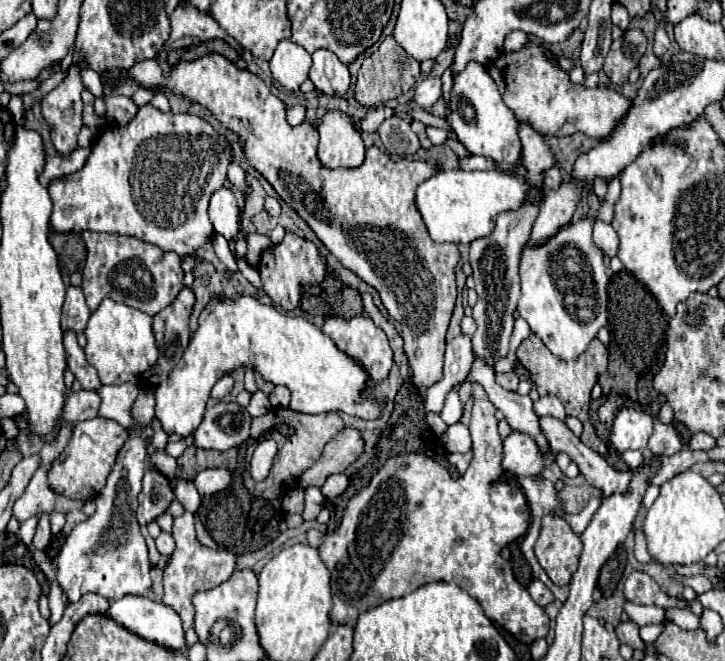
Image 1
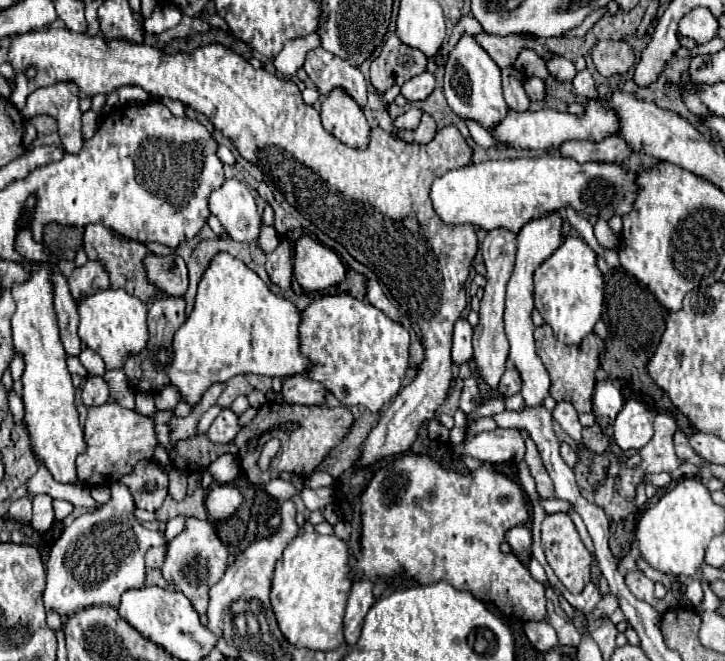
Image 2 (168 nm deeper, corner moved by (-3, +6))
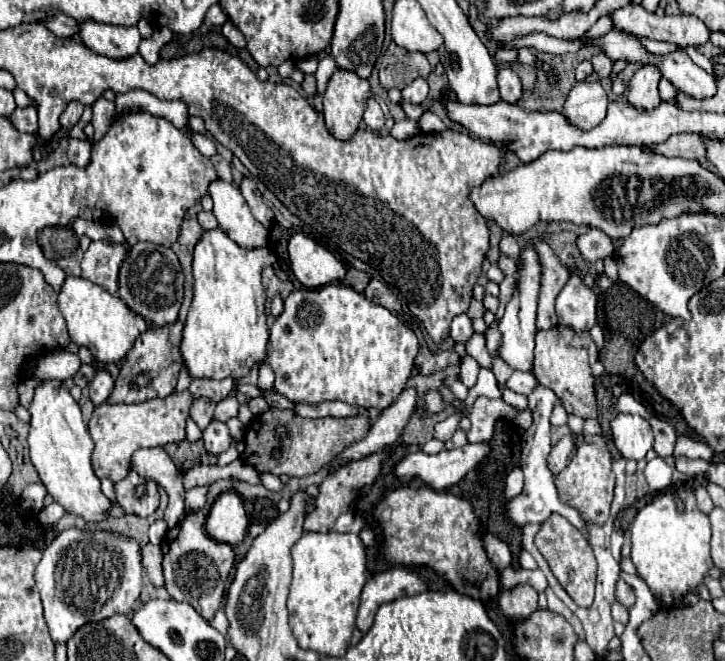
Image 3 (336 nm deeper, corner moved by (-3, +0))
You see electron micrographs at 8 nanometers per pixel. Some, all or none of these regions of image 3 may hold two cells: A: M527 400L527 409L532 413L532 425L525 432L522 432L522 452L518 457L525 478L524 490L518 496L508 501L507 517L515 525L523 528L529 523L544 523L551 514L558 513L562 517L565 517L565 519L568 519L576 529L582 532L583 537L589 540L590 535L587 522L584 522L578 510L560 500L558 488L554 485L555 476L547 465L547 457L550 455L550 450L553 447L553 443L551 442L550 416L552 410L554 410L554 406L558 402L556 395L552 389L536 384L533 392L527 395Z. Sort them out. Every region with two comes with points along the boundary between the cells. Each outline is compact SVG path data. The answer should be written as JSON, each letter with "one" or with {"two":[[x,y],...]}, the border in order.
{"A":"one"}

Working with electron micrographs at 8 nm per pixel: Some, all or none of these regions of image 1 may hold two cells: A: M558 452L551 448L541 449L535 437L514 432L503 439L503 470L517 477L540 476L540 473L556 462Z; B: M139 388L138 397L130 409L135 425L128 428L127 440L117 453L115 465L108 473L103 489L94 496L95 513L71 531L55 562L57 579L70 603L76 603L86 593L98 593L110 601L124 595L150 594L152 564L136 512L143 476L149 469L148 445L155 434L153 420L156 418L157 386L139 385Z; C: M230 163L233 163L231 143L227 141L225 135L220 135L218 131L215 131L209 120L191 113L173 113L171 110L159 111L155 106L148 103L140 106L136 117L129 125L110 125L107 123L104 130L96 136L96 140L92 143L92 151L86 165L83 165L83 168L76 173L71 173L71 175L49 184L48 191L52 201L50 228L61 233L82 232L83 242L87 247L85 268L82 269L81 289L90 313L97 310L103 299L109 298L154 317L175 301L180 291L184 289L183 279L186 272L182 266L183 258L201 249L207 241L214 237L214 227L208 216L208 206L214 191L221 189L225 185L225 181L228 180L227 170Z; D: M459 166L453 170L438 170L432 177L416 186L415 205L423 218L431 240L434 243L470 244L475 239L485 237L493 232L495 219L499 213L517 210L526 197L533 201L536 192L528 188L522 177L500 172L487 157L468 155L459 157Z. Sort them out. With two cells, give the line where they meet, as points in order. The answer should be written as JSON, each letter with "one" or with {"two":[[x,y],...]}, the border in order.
{"A":"one","B":"one","C":{"two":[[82,232],[87,229],[137,236],[156,244],[162,250],[174,250],[184,257]]},"D":{"two":[[458,168],[464,170],[495,168]]}}

